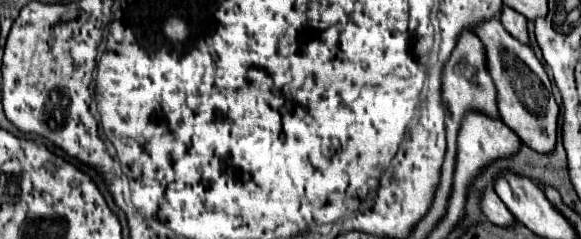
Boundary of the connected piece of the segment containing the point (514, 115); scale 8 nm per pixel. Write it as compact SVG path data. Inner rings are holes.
M496 18L472 26L470 32L476 34L484 46L486 70L496 86L498 110L504 124L510 126L518 134L518 138L532 150L552 152L556 144L558 104L552 96L552 82L548 80L548 74L534 56L532 48L510 36Z

